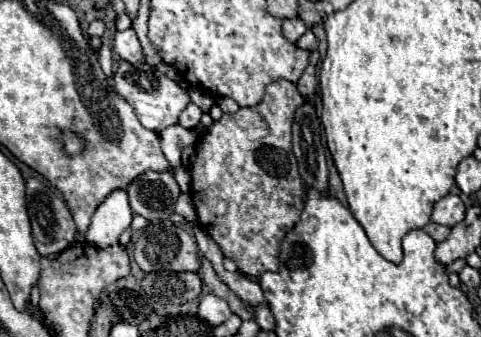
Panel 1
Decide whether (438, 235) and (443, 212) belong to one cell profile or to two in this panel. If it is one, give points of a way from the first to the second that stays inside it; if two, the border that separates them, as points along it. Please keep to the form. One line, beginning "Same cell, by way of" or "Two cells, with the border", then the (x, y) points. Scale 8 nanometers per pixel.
Two cells, with the border (431, 221), (435, 222), (436, 224), (449, 226), (451, 229)

